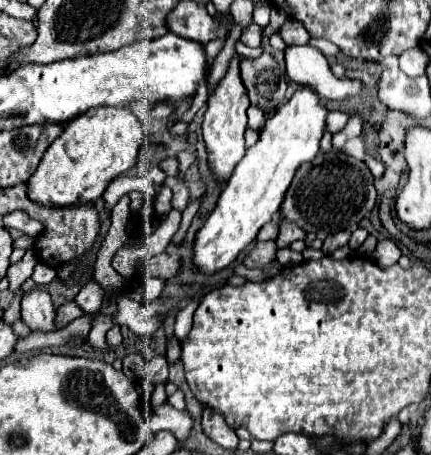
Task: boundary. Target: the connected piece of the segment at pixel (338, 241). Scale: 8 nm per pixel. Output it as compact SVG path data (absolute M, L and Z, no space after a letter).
M339 231L339 233L327 235L327 239L325 239L325 243L323 243L323 253L325 253L325 255L331 255L335 249L347 245L349 237L351 237L351 231Z

